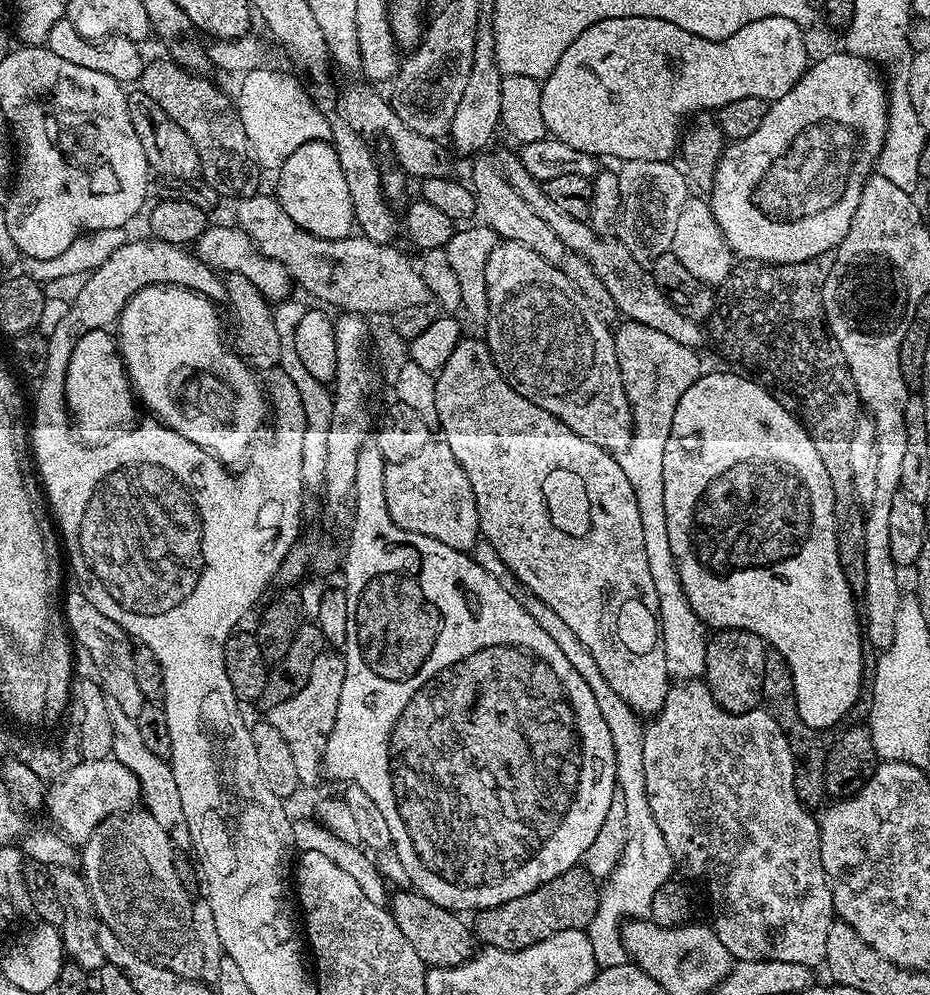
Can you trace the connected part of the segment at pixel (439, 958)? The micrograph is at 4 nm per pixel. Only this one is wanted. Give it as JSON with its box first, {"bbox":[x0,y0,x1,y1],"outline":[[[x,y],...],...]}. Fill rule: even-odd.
{"bbox":[390,890,474,968],"outline":[[[400,890],[391,897],[390,911],[394,922],[398,922],[398,928],[402,934],[406,934],[406,940],[425,962],[425,965],[434,968],[453,968],[459,964],[465,964],[473,959],[472,944],[474,936],[468,928],[459,920],[457,913],[451,908],[443,908],[430,898],[426,898],[421,892],[415,890]]]}

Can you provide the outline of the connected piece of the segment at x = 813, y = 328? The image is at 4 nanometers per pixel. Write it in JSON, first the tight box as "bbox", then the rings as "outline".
{"bbox":[710,251,866,594],"outline":[[[831,251],[793,264],[737,267],[732,275],[726,278],[726,282],[719,285],[710,327],[713,342],[726,355],[769,372],[778,383],[785,384],[800,399],[800,404],[804,407],[803,419],[806,421],[806,427],[811,432],[814,446],[826,466],[826,474],[830,474],[830,486],[834,486],[840,565],[853,593],[860,594],[866,586],[865,513],[857,501],[854,490],[854,469],[850,467],[850,442],[854,438],[854,426],[862,415],[862,405],[846,358],[832,339],[828,321],[824,318],[824,287],[826,278],[830,278],[830,270],[834,270],[835,261],[835,251]]]}

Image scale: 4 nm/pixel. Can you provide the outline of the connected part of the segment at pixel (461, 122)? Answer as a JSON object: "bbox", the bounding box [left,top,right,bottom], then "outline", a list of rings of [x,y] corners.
{"bbox":[448,22,502,157],"outline":[[[482,22],[476,31],[476,41],[474,42],[474,66],[470,66],[470,79],[466,81],[466,87],[462,94],[462,98],[458,102],[458,110],[454,110],[454,118],[448,127],[448,136],[450,137],[450,141],[452,140],[453,146],[456,147],[457,150],[460,151],[464,156],[469,155],[468,157],[471,157],[473,154],[476,154],[471,154],[471,152],[476,152],[479,150],[479,148],[486,147],[488,142],[491,140],[492,135],[494,135],[495,132],[498,132],[498,129],[500,128],[500,110],[502,104],[502,82],[500,81],[501,75],[502,73],[500,73],[498,66],[496,65],[496,35],[494,33],[493,25],[488,22]]]}

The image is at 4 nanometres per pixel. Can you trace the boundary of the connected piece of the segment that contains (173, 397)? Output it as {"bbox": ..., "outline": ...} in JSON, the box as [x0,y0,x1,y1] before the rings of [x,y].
{"bbox":[118,286,270,466],"outline":[[[153,286],[143,288],[141,292],[136,292],[128,299],[128,304],[120,313],[118,321],[118,343],[120,345],[120,354],[124,358],[124,366],[128,369],[128,378],[132,382],[135,395],[144,399],[144,404],[149,408],[153,417],[159,418],[178,434],[190,438],[199,448],[205,452],[211,452],[216,459],[220,460],[225,466],[232,466],[235,460],[243,461],[244,455],[248,452],[248,447],[256,440],[256,435],[260,432],[260,427],[265,427],[266,417],[270,412],[270,405],[266,399],[265,389],[256,381],[257,373],[249,368],[235,351],[224,349],[224,336],[220,333],[220,316],[216,313],[216,308],[211,299],[207,296],[201,296],[199,292],[191,292],[189,288],[177,288],[175,286]]]}

